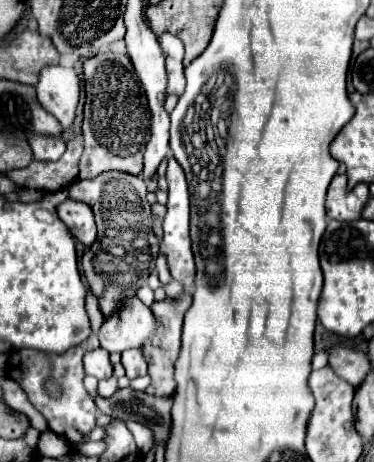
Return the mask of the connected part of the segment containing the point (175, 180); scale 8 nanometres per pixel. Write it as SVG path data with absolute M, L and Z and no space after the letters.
M168 157L168 171L166 171L166 181L168 181L168 213L164 217L164 245L166 245L166 261L172 277L180 281L188 291L194 287L194 255L190 247L190 235L188 235L188 223L190 223L190 193L186 185L186 177L182 167L176 163L174 157Z

